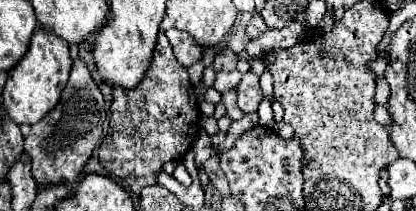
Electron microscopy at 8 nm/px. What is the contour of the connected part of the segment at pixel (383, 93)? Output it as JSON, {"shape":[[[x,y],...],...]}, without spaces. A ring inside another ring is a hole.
{"shape":[[[379,78],[379,80],[377,80],[377,96],[375,96],[377,104],[389,108],[389,94],[391,94],[391,92],[389,92],[387,80],[385,80],[385,78]]]}

